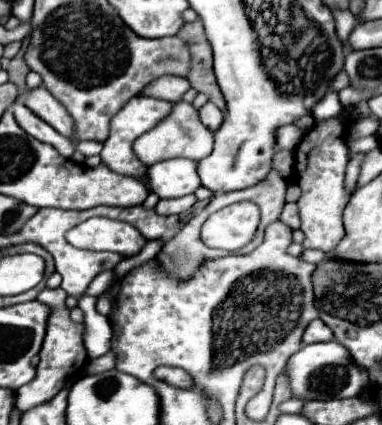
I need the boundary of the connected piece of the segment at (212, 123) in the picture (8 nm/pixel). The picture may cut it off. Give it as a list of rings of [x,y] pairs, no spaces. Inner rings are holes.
[[[206,103],[202,109],[200,109],[200,117],[202,117],[202,123],[208,127],[208,129],[218,129],[224,121],[224,115],[222,111],[214,105],[214,103]]]

